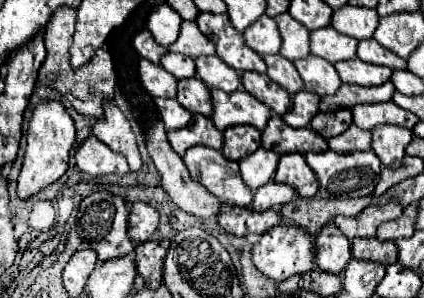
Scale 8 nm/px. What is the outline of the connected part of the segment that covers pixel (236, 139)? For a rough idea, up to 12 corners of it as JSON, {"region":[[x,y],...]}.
{"region":[[253,126],[225,130],[221,152],[239,162],[261,146]]}

